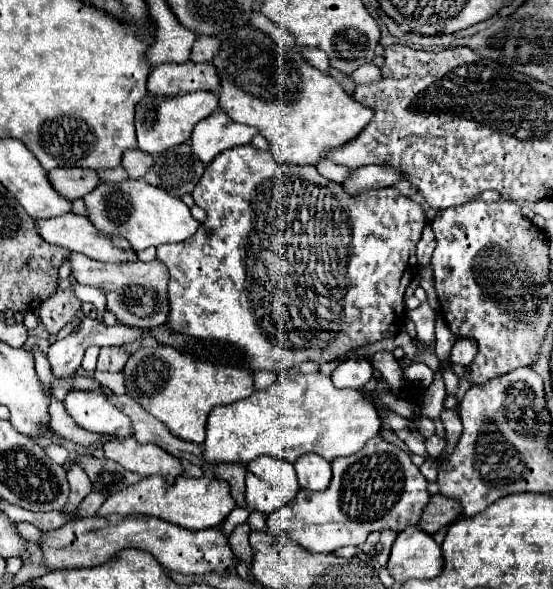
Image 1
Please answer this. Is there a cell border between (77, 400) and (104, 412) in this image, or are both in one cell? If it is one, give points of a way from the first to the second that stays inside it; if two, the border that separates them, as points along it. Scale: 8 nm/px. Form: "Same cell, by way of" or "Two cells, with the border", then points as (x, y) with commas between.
Same cell, by way of (91, 404)

